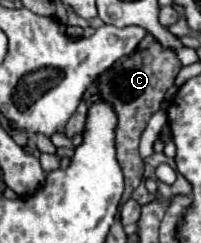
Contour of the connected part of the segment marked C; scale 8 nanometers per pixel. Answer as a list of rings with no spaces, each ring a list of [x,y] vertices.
[[[154,42],[148,50],[140,50],[134,56],[130,56],[128,60],[122,62],[122,66],[118,68],[110,68],[108,72],[104,72],[100,76],[100,88],[96,94],[92,94],[90,100],[82,102],[78,106],[78,110],[74,112],[74,116],[68,120],[66,124],[66,136],[72,138],[74,134],[80,134],[84,130],[84,120],[86,120],[86,112],[88,106],[92,102],[96,102],[100,96],[108,102],[112,102],[116,106],[118,112],[118,128],[116,128],[116,150],[118,150],[118,162],[122,166],[124,172],[124,180],[126,180],[126,190],[122,196],[122,202],[126,202],[130,198],[130,194],[138,188],[138,184],[142,182],[142,172],[144,172],[144,162],[138,154],[138,142],[140,142],[140,134],[146,128],[146,122],[150,120],[150,116],[160,108],[160,104],[164,102],[166,90],[174,84],[174,78],[178,74],[178,70],[182,68],[176,52],[172,48],[164,48],[160,42]]]

